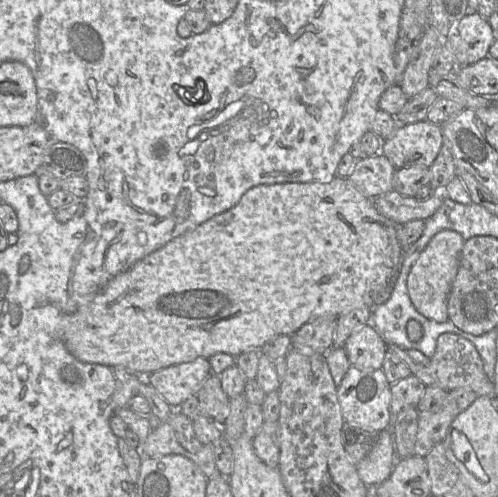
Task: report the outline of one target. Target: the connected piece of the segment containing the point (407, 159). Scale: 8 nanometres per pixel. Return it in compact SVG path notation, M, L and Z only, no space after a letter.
M427 121L399 125L394 135L383 141L380 153L386 156L396 169L412 166L431 167L444 143L442 126Z

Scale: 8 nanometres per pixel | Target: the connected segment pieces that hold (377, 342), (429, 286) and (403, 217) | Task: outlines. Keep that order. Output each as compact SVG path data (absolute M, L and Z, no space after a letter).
M366 324L348 337L344 349L353 367L375 371L382 368L387 344L372 324Z
M442 230L436 233L409 273L407 288L413 305L423 316L436 322L448 320L448 296L459 268L464 242L463 237L453 230Z
M392 190L373 201L383 216L398 225L404 225L412 220L427 220L441 207L445 198L444 190L433 190L433 194L426 200L403 196Z

